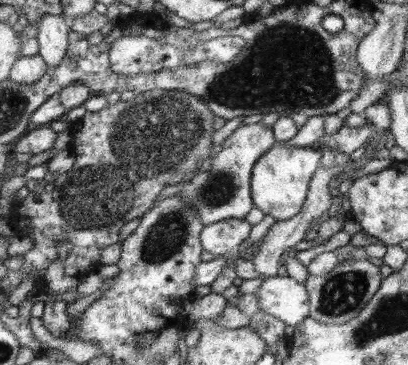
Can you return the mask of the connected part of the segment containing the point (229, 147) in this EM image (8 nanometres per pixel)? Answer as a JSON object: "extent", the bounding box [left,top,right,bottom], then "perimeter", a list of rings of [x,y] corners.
{"extent":[177,123,276,226],"perimeter":[[[263,123],[239,126],[224,140],[222,150],[211,157],[211,168],[207,172],[199,172],[195,177],[188,178],[177,195],[195,208],[205,226],[229,218],[245,218],[255,207],[250,190],[253,166],[276,142],[272,127]]]}

